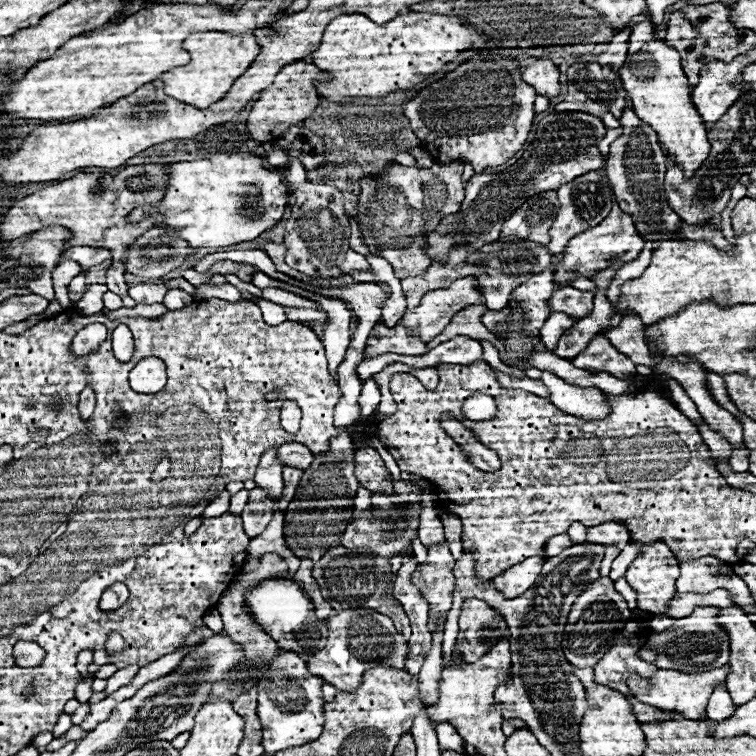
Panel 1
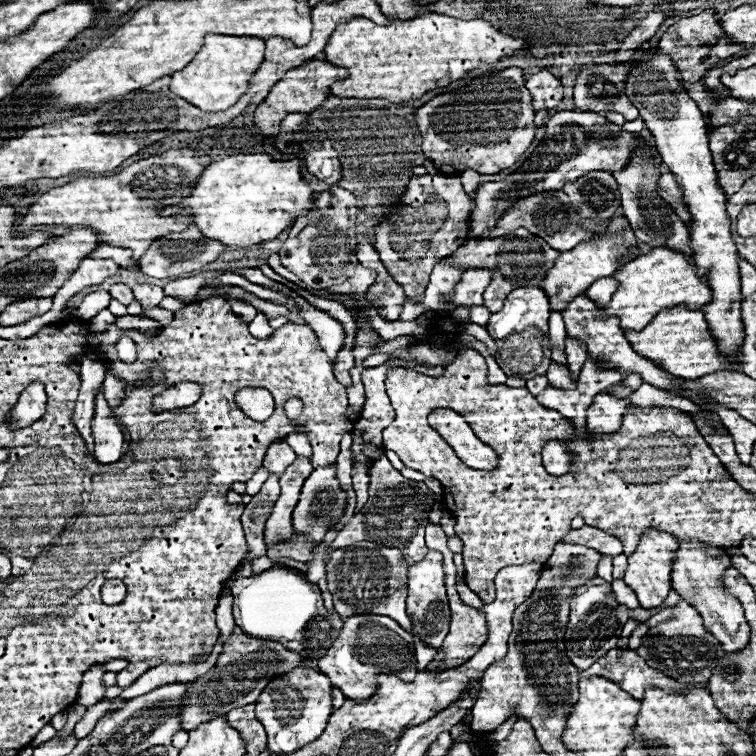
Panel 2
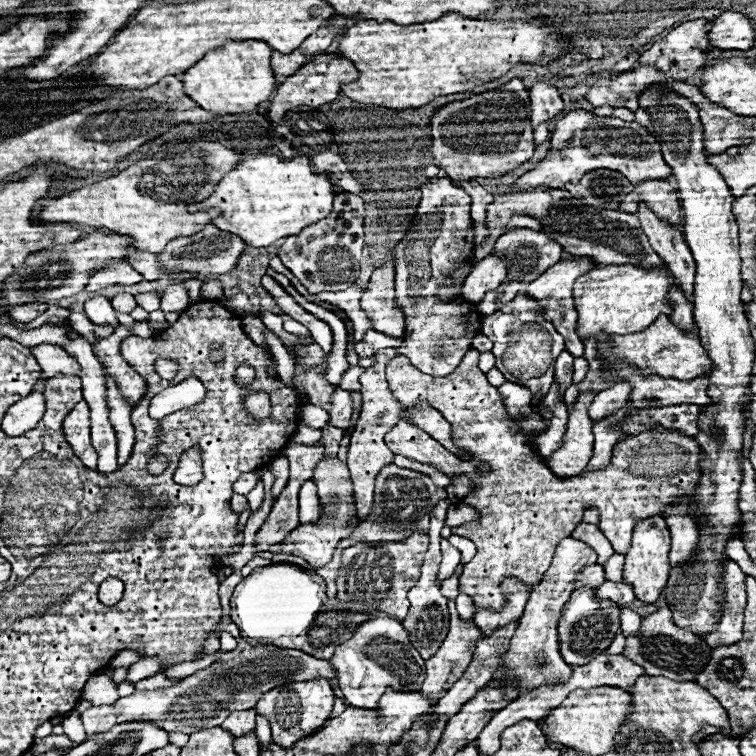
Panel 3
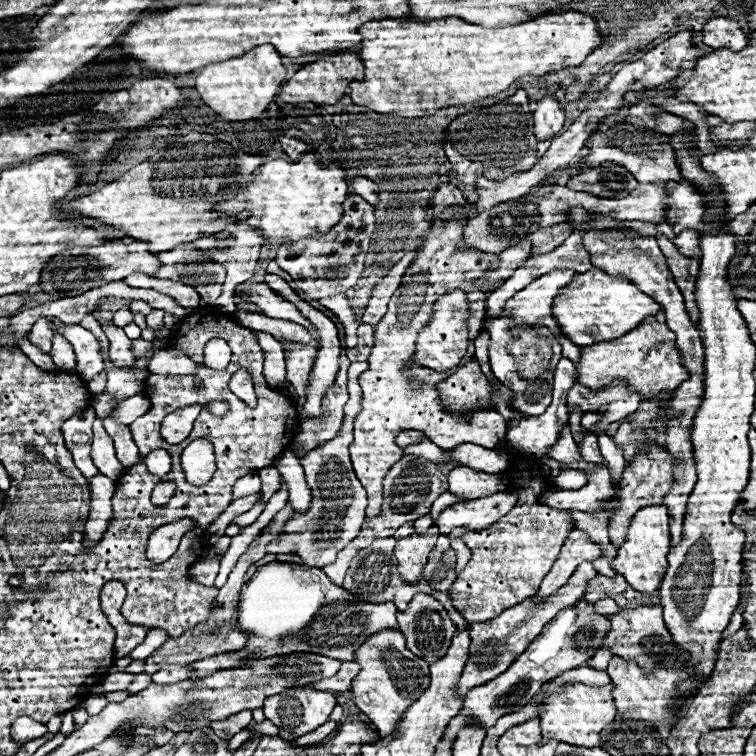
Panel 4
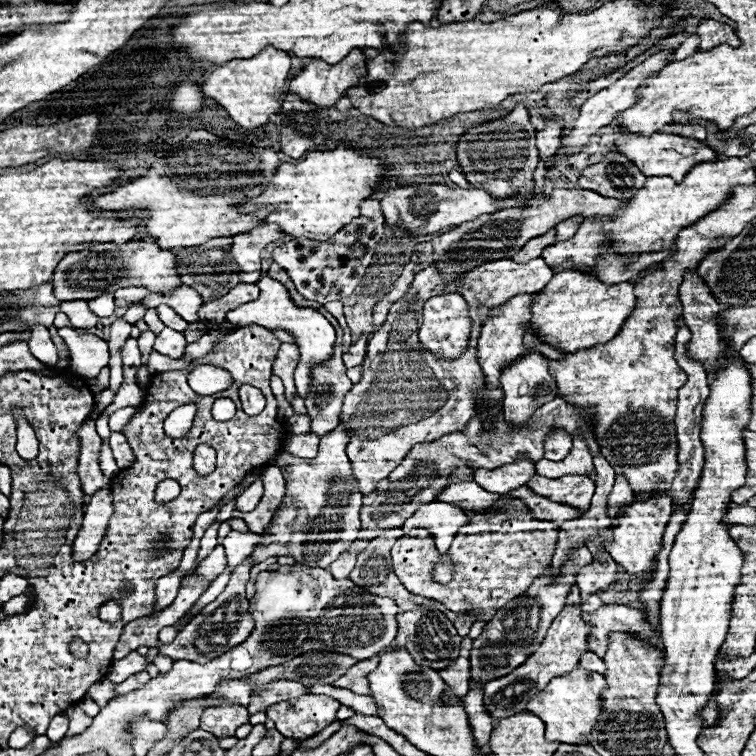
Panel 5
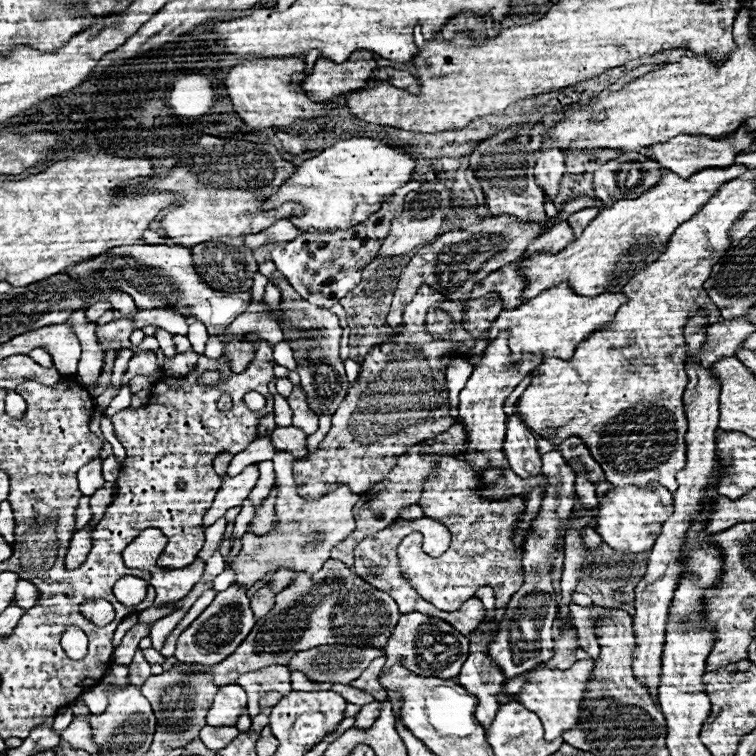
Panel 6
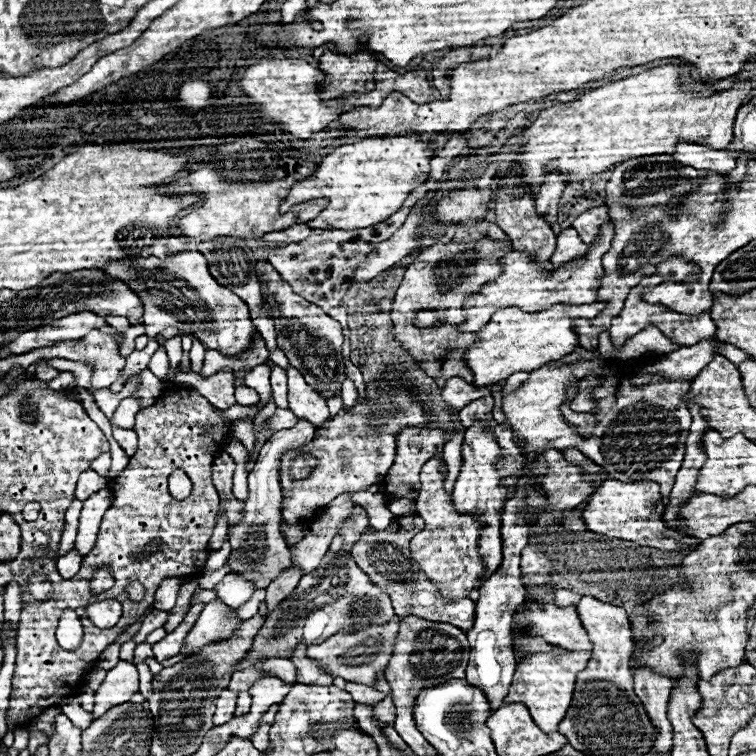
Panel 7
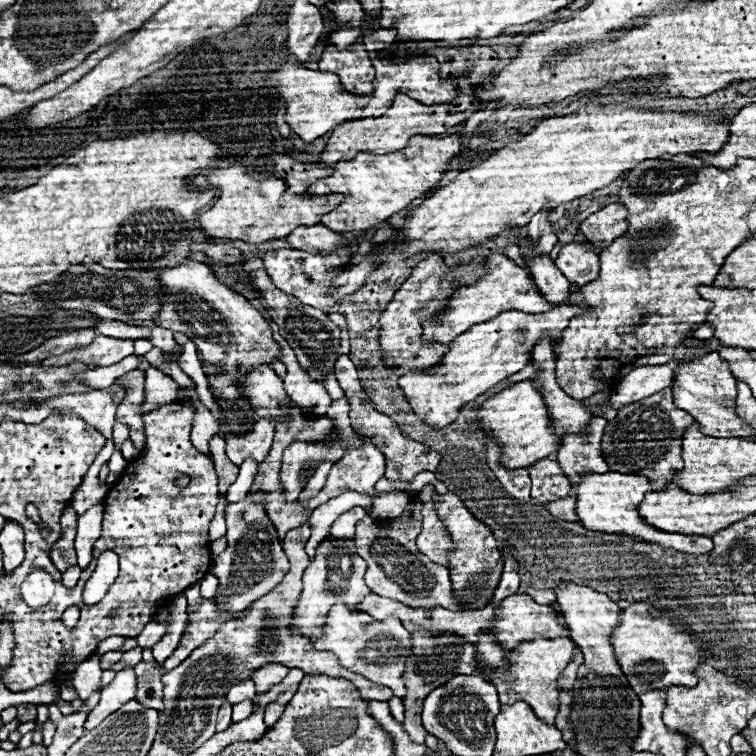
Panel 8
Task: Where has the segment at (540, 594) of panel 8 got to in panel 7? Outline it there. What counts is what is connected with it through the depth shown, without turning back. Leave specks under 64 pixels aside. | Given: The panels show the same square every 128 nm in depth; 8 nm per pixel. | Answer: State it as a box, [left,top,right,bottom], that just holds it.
[554,588,580,606]

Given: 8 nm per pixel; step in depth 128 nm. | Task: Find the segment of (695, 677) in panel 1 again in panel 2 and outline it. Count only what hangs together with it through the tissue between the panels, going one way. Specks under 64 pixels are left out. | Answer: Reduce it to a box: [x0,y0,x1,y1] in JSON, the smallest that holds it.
[580,648,708,700]

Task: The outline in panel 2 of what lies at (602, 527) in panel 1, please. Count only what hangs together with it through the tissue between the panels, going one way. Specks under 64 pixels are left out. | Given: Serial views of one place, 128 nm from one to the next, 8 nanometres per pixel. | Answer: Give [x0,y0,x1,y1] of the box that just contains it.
[564,526,622,556]

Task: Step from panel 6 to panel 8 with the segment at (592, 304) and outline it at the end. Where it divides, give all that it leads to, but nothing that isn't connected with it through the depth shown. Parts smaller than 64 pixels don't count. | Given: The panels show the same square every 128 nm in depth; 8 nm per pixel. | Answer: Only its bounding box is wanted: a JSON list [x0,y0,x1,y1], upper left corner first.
[398,306,588,428]

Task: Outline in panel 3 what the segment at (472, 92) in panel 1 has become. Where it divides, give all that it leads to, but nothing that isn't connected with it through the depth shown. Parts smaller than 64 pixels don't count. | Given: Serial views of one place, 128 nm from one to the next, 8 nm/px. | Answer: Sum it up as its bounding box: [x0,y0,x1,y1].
[430,78,536,182]

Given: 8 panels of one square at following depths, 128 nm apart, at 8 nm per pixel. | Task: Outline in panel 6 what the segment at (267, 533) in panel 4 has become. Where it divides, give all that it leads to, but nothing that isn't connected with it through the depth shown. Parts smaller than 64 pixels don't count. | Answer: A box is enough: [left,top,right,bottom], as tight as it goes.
[174,584,254,666]

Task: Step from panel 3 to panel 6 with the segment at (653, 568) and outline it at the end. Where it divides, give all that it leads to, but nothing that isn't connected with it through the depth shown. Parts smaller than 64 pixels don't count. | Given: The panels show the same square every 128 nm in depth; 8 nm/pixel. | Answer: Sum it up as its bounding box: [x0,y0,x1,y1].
[596,488,672,552]

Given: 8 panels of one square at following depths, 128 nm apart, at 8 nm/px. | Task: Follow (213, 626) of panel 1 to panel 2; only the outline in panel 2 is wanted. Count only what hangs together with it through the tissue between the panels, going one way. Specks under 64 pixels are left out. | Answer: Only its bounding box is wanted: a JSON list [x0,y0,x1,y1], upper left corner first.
[118,641,223,700]

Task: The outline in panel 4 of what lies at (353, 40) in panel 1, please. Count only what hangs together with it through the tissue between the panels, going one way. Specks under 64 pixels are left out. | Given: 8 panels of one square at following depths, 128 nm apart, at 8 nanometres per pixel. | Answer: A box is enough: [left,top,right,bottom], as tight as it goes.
[348,10,600,118]

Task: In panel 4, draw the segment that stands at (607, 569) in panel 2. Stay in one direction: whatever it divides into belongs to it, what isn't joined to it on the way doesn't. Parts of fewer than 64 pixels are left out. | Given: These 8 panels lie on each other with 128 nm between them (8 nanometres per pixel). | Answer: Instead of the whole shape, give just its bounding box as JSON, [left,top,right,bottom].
[456,564,598,696]

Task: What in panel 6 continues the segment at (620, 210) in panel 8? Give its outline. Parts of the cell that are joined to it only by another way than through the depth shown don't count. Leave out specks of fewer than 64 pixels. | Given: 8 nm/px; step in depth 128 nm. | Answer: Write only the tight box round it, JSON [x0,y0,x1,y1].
[568,208,598,236]

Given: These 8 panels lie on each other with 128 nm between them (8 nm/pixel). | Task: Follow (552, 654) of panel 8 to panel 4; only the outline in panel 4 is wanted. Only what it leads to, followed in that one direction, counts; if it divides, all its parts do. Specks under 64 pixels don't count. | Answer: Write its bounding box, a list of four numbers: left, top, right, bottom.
[540,684,616,748]

